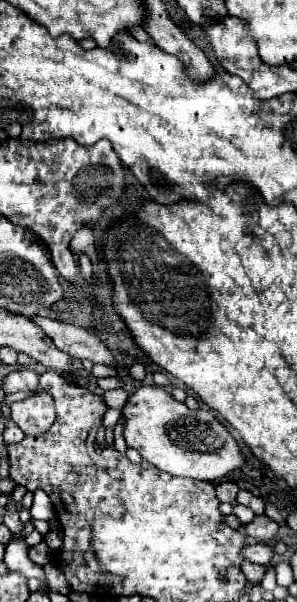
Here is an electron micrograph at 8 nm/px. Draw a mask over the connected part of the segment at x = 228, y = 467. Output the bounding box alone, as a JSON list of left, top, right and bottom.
[121,386,245,482]

